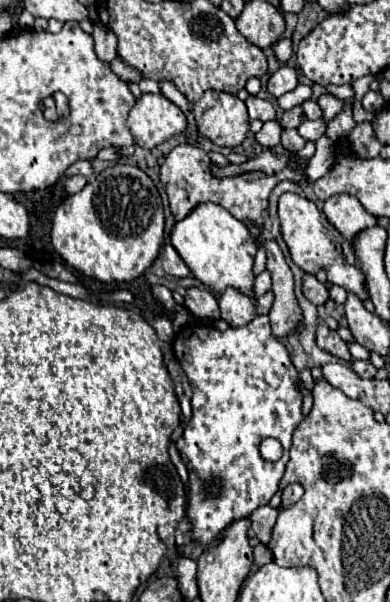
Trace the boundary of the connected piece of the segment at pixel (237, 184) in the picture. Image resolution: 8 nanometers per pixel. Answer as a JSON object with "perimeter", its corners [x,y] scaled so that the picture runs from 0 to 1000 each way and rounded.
{"perimeter":[[[485,238],[454,241],[423,261],[423,271],[413,274],[413,304],[428,317],[449,364],[474,360],[510,337],[541,334],[541,337],[577,344],[597,360],[608,360],[618,367],[644,367],[644,370],[669,374],[674,370],[669,354],[674,354],[674,347],[685,347],[690,321],[721,301],[715,291],[685,294],[674,287],[638,287],[623,294],[551,297],[551,294],[541,294],[541,287],[531,287],[531,274],[541,274],[541,264],[531,261],[531,254],[500,241],[485,241]]]}

